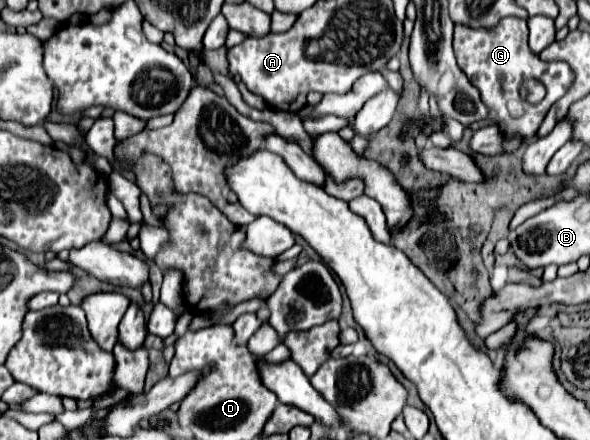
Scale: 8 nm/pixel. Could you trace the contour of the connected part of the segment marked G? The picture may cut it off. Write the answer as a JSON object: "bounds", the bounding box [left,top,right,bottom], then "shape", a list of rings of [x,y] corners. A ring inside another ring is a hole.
{"bounds":[453,16,573,146],"shape":[[[513,16],[513,18],[501,20],[501,24],[493,30],[485,30],[485,28],[473,30],[457,24],[455,38],[453,38],[457,64],[467,74],[471,84],[479,90],[481,100],[489,112],[487,120],[493,122],[505,138],[509,140],[519,138],[523,146],[527,146],[537,136],[537,130],[541,126],[541,120],[545,118],[545,112],[549,112],[549,108],[569,90],[569,84],[573,84],[573,72],[569,64],[539,60],[539,56],[535,56],[529,50],[527,36],[529,36],[527,20]],[[529,78],[539,80],[547,88],[545,98],[537,104],[529,104],[519,94],[523,80],[529,80]]]}

